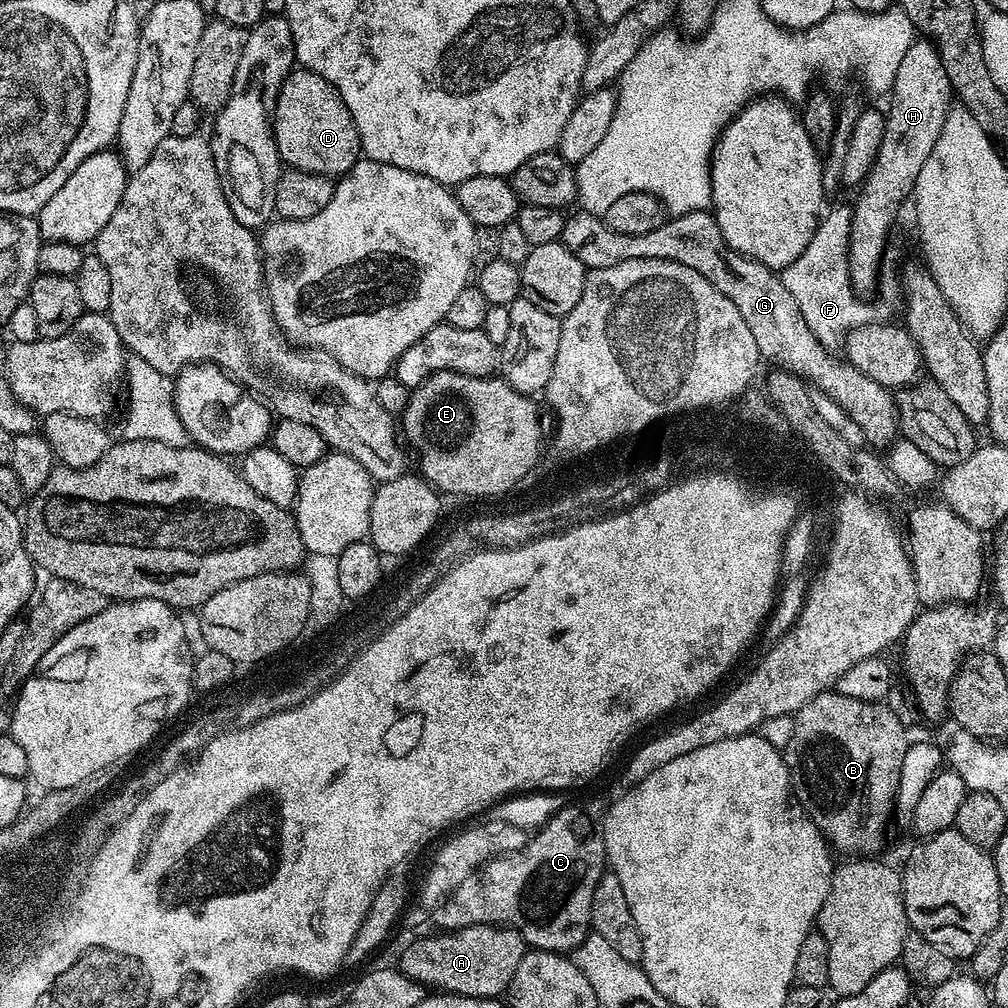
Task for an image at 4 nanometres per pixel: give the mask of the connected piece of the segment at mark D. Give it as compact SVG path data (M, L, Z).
M297 67L288 73L270 119L276 149L289 169L339 178L361 159L360 135L340 91L309 68Z

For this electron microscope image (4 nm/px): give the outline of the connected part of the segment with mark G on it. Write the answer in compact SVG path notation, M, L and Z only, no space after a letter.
M576 210L573 216L565 219L559 241L588 270L618 266L618 262L630 262L634 258L669 260L690 266L690 270L698 270L714 290L726 294L726 298L738 306L738 314L742 314L746 326L750 326L750 334L754 334L754 342L765 361L773 360L777 369L795 372L813 385L816 383L816 388L838 404L846 417L860 427L865 443L873 449L887 449L897 439L900 419L893 393L847 361L832 356L834 354L806 326L798 302L794 302L794 294L786 290L783 279L762 262L729 248L711 211L673 216L665 219L658 230L635 236L618 234L593 212Z

